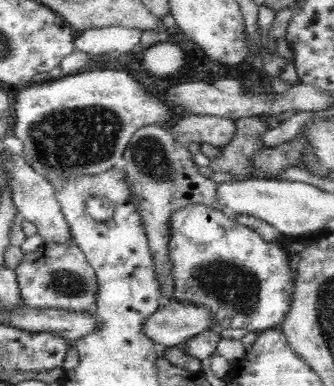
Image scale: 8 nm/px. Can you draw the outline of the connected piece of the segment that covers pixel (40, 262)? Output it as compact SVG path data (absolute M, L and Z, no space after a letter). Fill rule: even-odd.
M41 246L16 268L22 301L35 310L63 309L87 312L97 303L97 277L83 253L66 247Z

